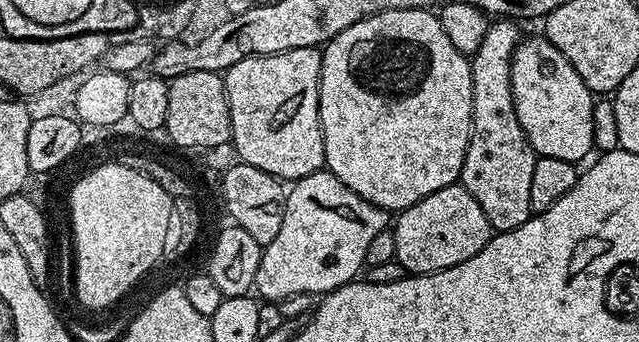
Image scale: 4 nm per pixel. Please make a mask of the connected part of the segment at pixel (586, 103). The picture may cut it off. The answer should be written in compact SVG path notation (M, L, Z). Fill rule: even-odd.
M540 34L522 38L518 43L513 60L511 61L511 89L513 90L513 100L515 101L515 113L519 117L519 125L523 125L523 133L527 133L527 141L533 146L534 151L540 157L559 157L559 161L567 161L568 163L580 164L580 159L584 157L588 151L594 150L593 146L593 105L595 96L592 91L587 89L587 85L583 85L583 77L579 77L579 73L575 73L575 65L571 65L571 61L567 61L567 57L563 57L563 53L559 53L559 49L555 49L555 45L550 39L542 37Z

